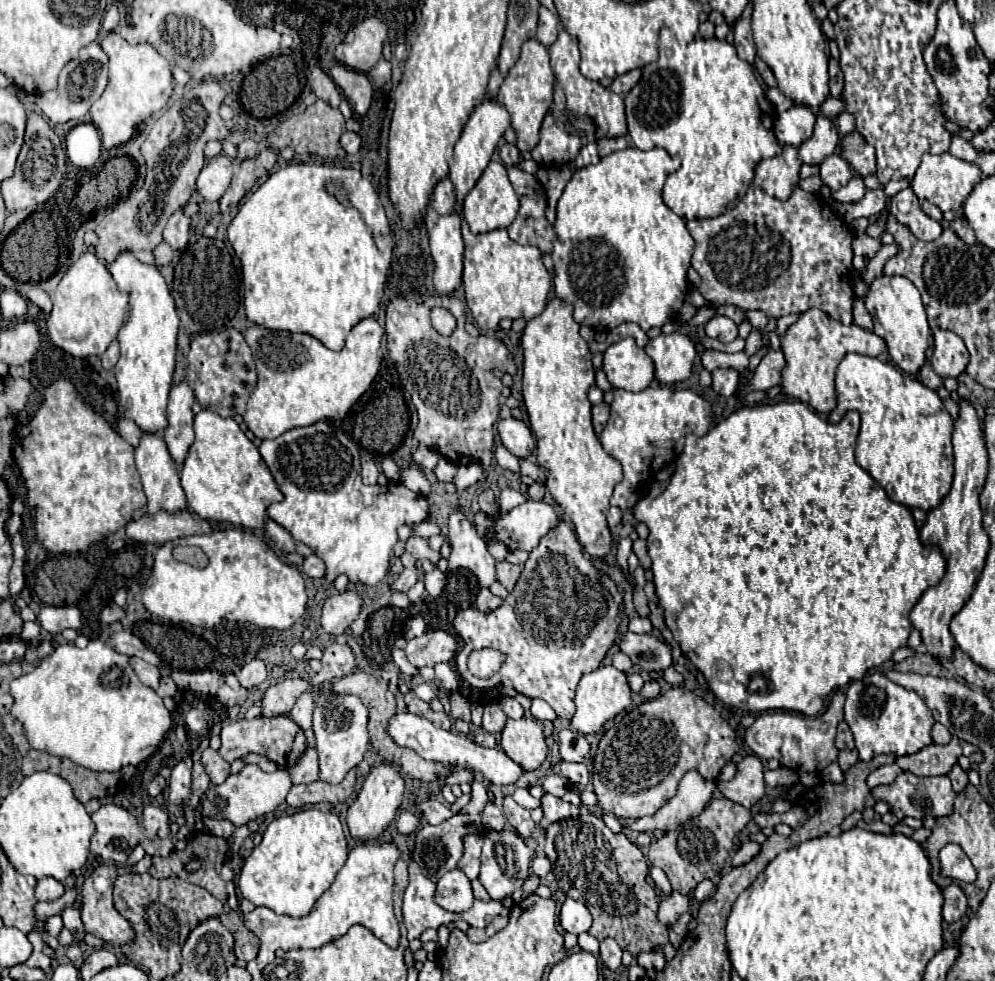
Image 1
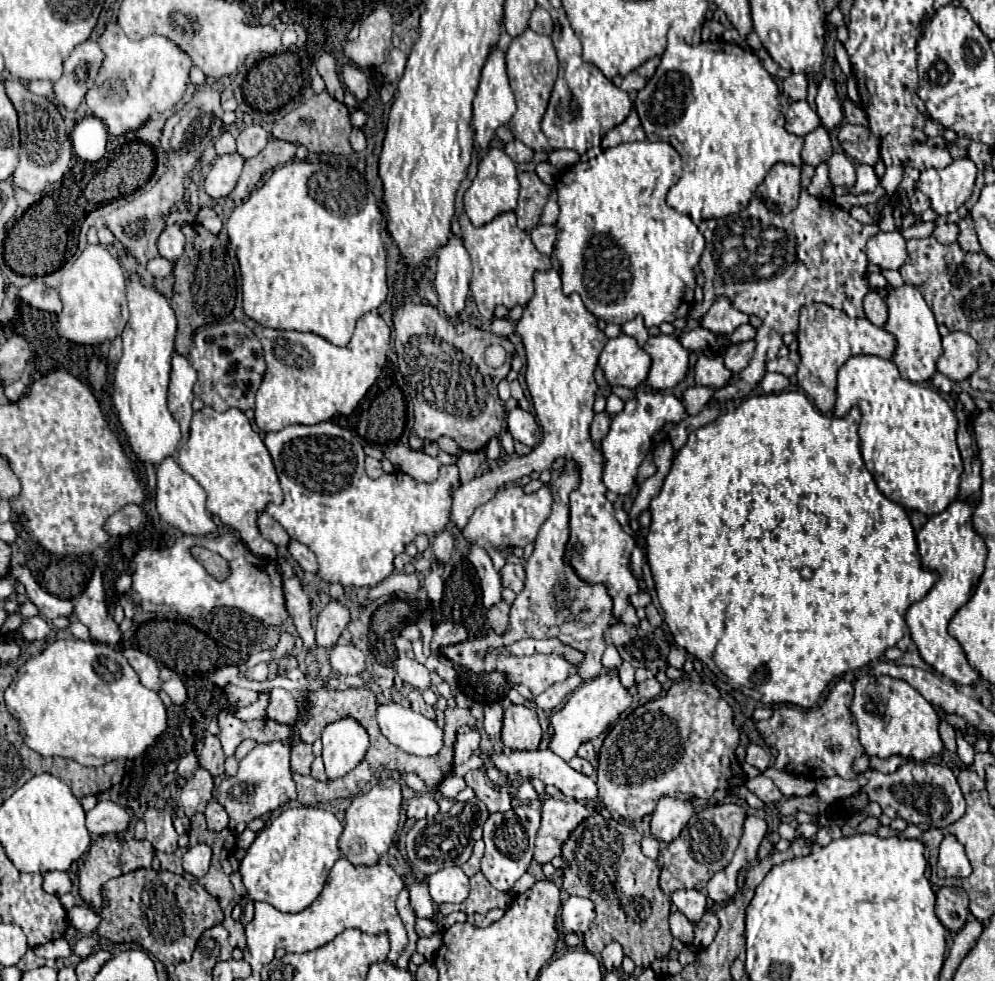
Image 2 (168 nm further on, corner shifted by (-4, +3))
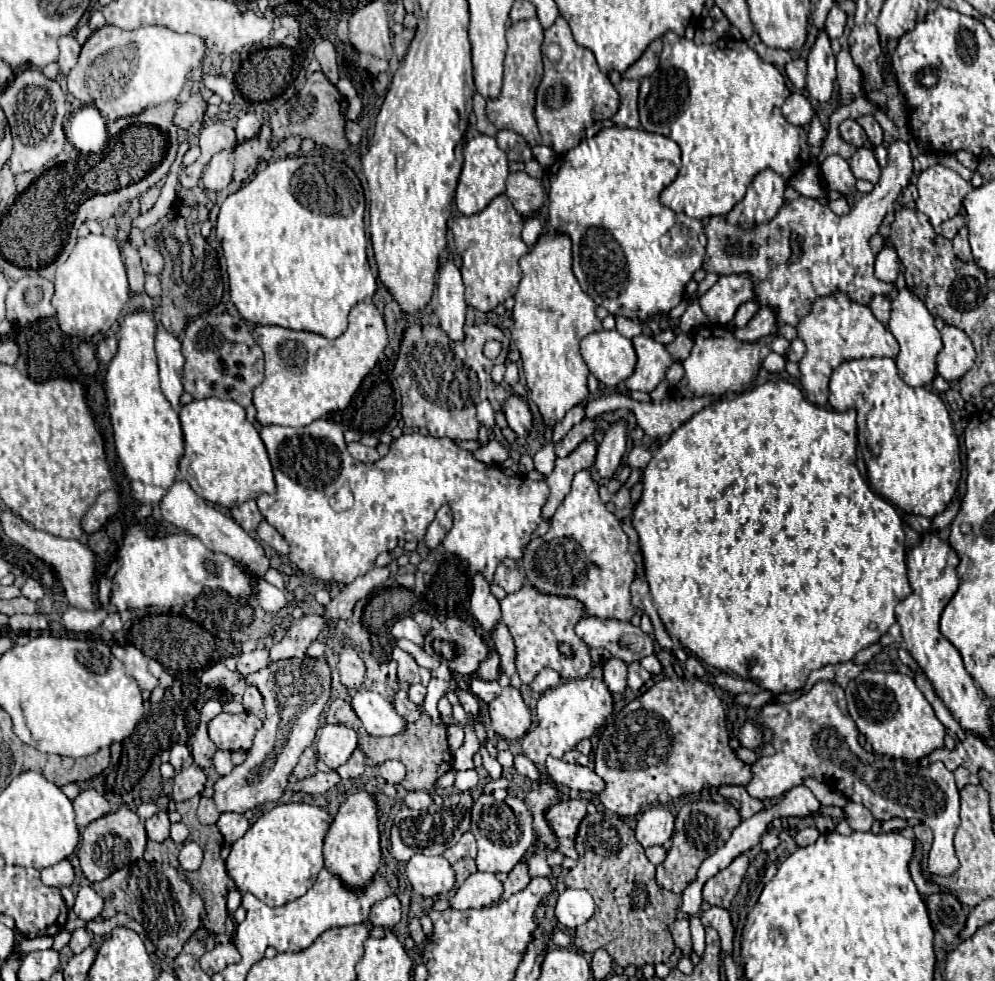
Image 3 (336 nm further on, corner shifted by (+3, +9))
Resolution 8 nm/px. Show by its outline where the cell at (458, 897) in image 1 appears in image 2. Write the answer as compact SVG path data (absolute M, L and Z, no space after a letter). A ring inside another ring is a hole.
M445 867L427 877L431 899L439 903L463 903L469 895L469 877L461 867Z

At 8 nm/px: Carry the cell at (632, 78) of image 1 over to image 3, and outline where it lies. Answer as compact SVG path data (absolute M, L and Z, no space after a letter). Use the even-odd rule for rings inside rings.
M656 39L648 45L648 49L642 53L642 57L622 73L624 79L634 79L634 81L640 81L642 77L648 77L650 73L654 73L654 69L658 67L658 61L660 61L660 53L662 53L662 41Z

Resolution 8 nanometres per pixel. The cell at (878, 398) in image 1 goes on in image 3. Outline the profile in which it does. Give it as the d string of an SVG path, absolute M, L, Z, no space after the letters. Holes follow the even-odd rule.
M870 357L870 359L852 359L844 361L832 371L830 377L830 399L828 403L836 411L846 411L850 407L858 413L858 445L868 471L868 481L872 489L884 499L892 501L906 513L916 513L924 517L940 515L948 503L954 499L958 481L962 477L962 463L958 455L958 439L952 429L950 415L942 399L926 387L906 385L896 371L894 359L888 357Z

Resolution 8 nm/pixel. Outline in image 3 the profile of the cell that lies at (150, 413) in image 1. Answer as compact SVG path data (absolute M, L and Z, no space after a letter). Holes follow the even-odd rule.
M152 311L128 313L118 331L118 353L108 365L106 397L114 429L116 453L132 485L132 495L140 503L158 505L166 489L178 477L178 461L184 453L178 413L160 391L158 361L154 353L156 319Z

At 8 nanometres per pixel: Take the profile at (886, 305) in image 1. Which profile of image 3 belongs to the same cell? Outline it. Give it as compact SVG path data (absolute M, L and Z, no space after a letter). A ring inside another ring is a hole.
M900 289L898 295L892 299L892 313L890 313L888 329L900 343L900 353L894 361L896 361L898 375L902 377L902 381L906 381L910 387L930 385L936 375L936 355L942 349L940 331L934 327L934 317L928 313L924 303L908 289Z

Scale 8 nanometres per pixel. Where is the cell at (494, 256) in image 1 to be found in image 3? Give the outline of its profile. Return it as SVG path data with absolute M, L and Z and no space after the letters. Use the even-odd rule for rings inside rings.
M498 195L484 211L476 215L460 215L454 219L452 233L456 249L462 257L462 279L466 287L466 301L478 311L492 311L506 297L516 293L522 279L518 261L522 255L530 253L530 247L522 241L520 233L524 227L524 217L510 205L506 195Z

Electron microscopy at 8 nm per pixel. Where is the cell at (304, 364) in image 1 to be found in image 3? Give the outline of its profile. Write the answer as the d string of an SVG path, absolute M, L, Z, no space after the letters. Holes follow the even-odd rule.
M370 301L352 307L346 333L338 339L326 339L310 331L294 331L276 325L256 325L254 339L264 351L266 375L254 389L256 421L260 425L304 427L332 411L348 407L362 379L374 369L388 345L382 313Z

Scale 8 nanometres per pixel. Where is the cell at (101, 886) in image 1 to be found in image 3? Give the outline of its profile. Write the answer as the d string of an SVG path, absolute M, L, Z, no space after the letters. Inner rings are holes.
M120 807L118 811L92 821L84 829L80 849L78 849L78 859L80 859L82 873L86 875L86 879L90 883L94 883L94 881L106 879L110 873L126 867L126 865L142 859L144 849L146 849L144 825L140 823L138 815L134 811L130 811L128 807Z

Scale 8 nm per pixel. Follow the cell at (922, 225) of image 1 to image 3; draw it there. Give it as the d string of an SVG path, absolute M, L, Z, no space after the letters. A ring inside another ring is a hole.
M956 215L956 217L952 217L950 221L944 221L936 231L938 231L940 235L952 239L952 237L958 233L960 227L964 227L964 217L962 217L962 215Z

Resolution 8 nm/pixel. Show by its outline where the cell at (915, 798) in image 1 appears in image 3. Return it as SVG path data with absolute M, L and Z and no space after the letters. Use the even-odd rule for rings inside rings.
M818 681L808 693L802 693L790 703L768 703L758 711L758 723L772 731L776 753L760 757L752 765L752 779L746 785L750 797L760 801L776 799L792 787L802 785L806 775L814 777L842 791L850 801L868 807L878 821L892 817L920 819L934 833L928 871L932 875L952 875L954 869L958 869L952 839L960 825L960 797L954 775L940 761L920 765L864 751L858 743L858 735L854 735L858 729L846 709L844 689L840 685Z

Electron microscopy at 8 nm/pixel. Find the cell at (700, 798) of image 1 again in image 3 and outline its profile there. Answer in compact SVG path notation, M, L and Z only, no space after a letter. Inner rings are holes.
M664 805L650 807L642 813L636 825L636 839L642 847L664 845L674 831L674 815Z

